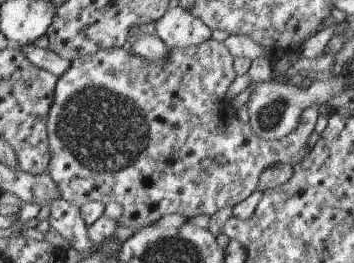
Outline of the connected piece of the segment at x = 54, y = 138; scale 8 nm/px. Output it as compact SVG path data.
M211 38L203 41L197 47L185 47L185 49L169 49L167 55L159 61L147 61L147 59L124 50L122 47L111 47L111 49L99 49L95 53L77 57L71 60L63 75L59 75L56 79L53 91L52 103L47 111L46 132L49 147L49 163L47 163L46 173L55 183L55 187L59 190L60 197L67 203L72 203L75 207L80 207L87 202L100 201L101 203L109 203L114 201L121 205L122 213L119 217L119 225L131 229L131 231L139 231L145 227L149 227L151 223L155 223L157 219L161 219L163 215L171 215L177 213L188 219L195 215L211 216L215 211L219 211L221 207L233 207L240 201L243 201L253 190L260 173L273 164L289 164L290 166L299 163L305 155L307 155L307 137L313 131L315 119L321 112L316 107L303 109L298 115L297 125L295 129L288 133L286 137L267 141L259 139L253 131L251 131L248 123L242 122L236 116L235 110L231 103L225 101L227 89L231 85L231 81L236 76L233 72L233 57L227 47L223 45L223 41L216 41Z

